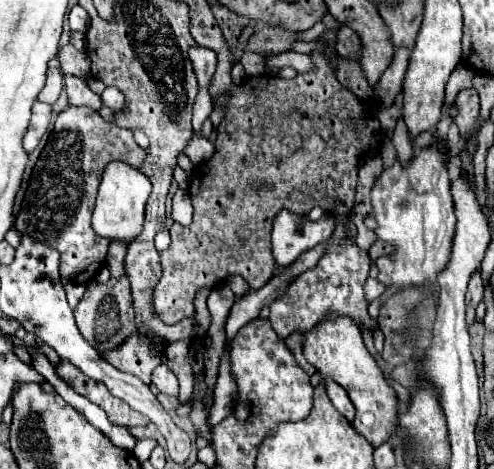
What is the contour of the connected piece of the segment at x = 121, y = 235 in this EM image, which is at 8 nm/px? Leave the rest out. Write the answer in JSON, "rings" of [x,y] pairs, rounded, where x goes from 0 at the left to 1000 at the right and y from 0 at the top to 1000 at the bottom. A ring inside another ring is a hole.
{"rings":[[[249,345],[217,350],[209,367],[209,384],[200,392],[200,414],[184,465],[188,495],[225,516],[261,520],[261,512],[273,512],[273,503],[281,503],[281,495],[289,490],[294,431],[302,414],[306,414],[306,388],[281,367],[281,358],[269,358]]]}

